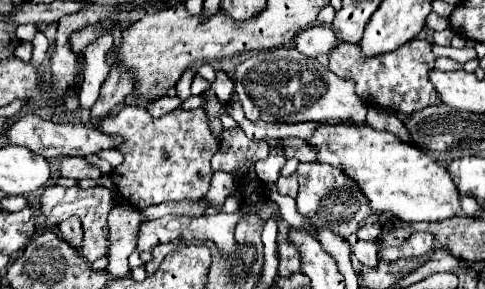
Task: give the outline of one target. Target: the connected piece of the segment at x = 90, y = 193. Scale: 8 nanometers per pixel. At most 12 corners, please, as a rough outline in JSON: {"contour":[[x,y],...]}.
{"contour":[[46,186],[40,212],[48,226],[80,216],[80,254],[108,252],[106,216],[114,192]]}

